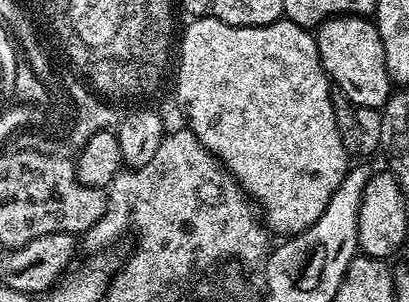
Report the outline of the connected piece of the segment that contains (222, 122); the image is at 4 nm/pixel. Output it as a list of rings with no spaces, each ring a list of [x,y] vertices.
[[[195,17],[192,22],[192,25],[183,33],[183,42],[180,45],[178,42],[177,45],[179,82],[175,85],[175,93],[179,96],[184,111],[187,112],[186,124],[195,132],[197,139],[201,139],[205,148],[223,164],[224,169],[235,178],[244,193],[258,206],[261,210],[262,220],[272,234],[294,235],[313,227],[313,223],[317,223],[317,219],[321,219],[325,207],[329,207],[329,199],[333,199],[337,187],[341,187],[349,168],[347,149],[343,146],[343,137],[339,134],[339,121],[335,118],[335,105],[331,102],[333,86],[319,58],[318,40],[308,30],[302,29],[297,23],[286,19],[257,27],[230,25],[212,17]]]

